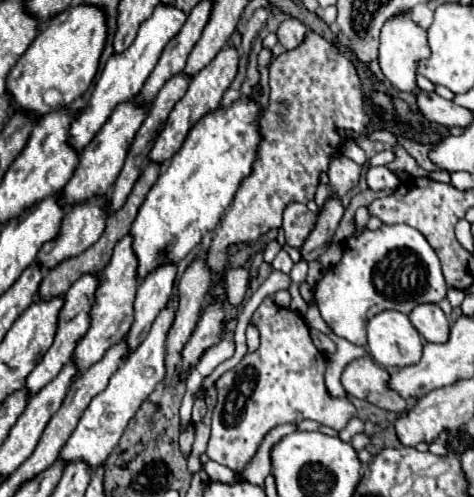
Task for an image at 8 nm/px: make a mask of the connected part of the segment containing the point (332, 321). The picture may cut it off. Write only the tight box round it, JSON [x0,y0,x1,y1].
[314,225,448,347]

